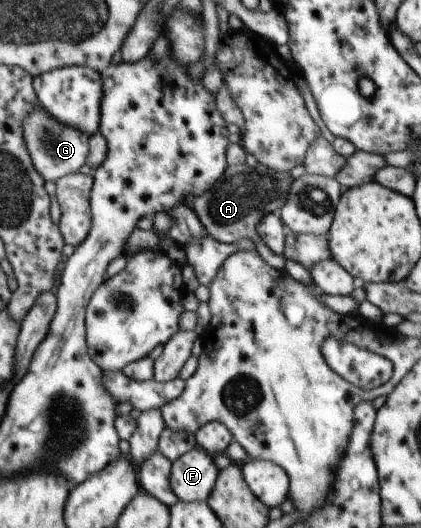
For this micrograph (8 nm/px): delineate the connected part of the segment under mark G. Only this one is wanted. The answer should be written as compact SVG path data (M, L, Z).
M39 107L26 117L23 124L24 138L39 173L46 181L56 182L64 175L78 173L79 168L86 163L90 137L79 130L60 124L50 114L49 117L45 117L45 112L47 113L43 107Z

